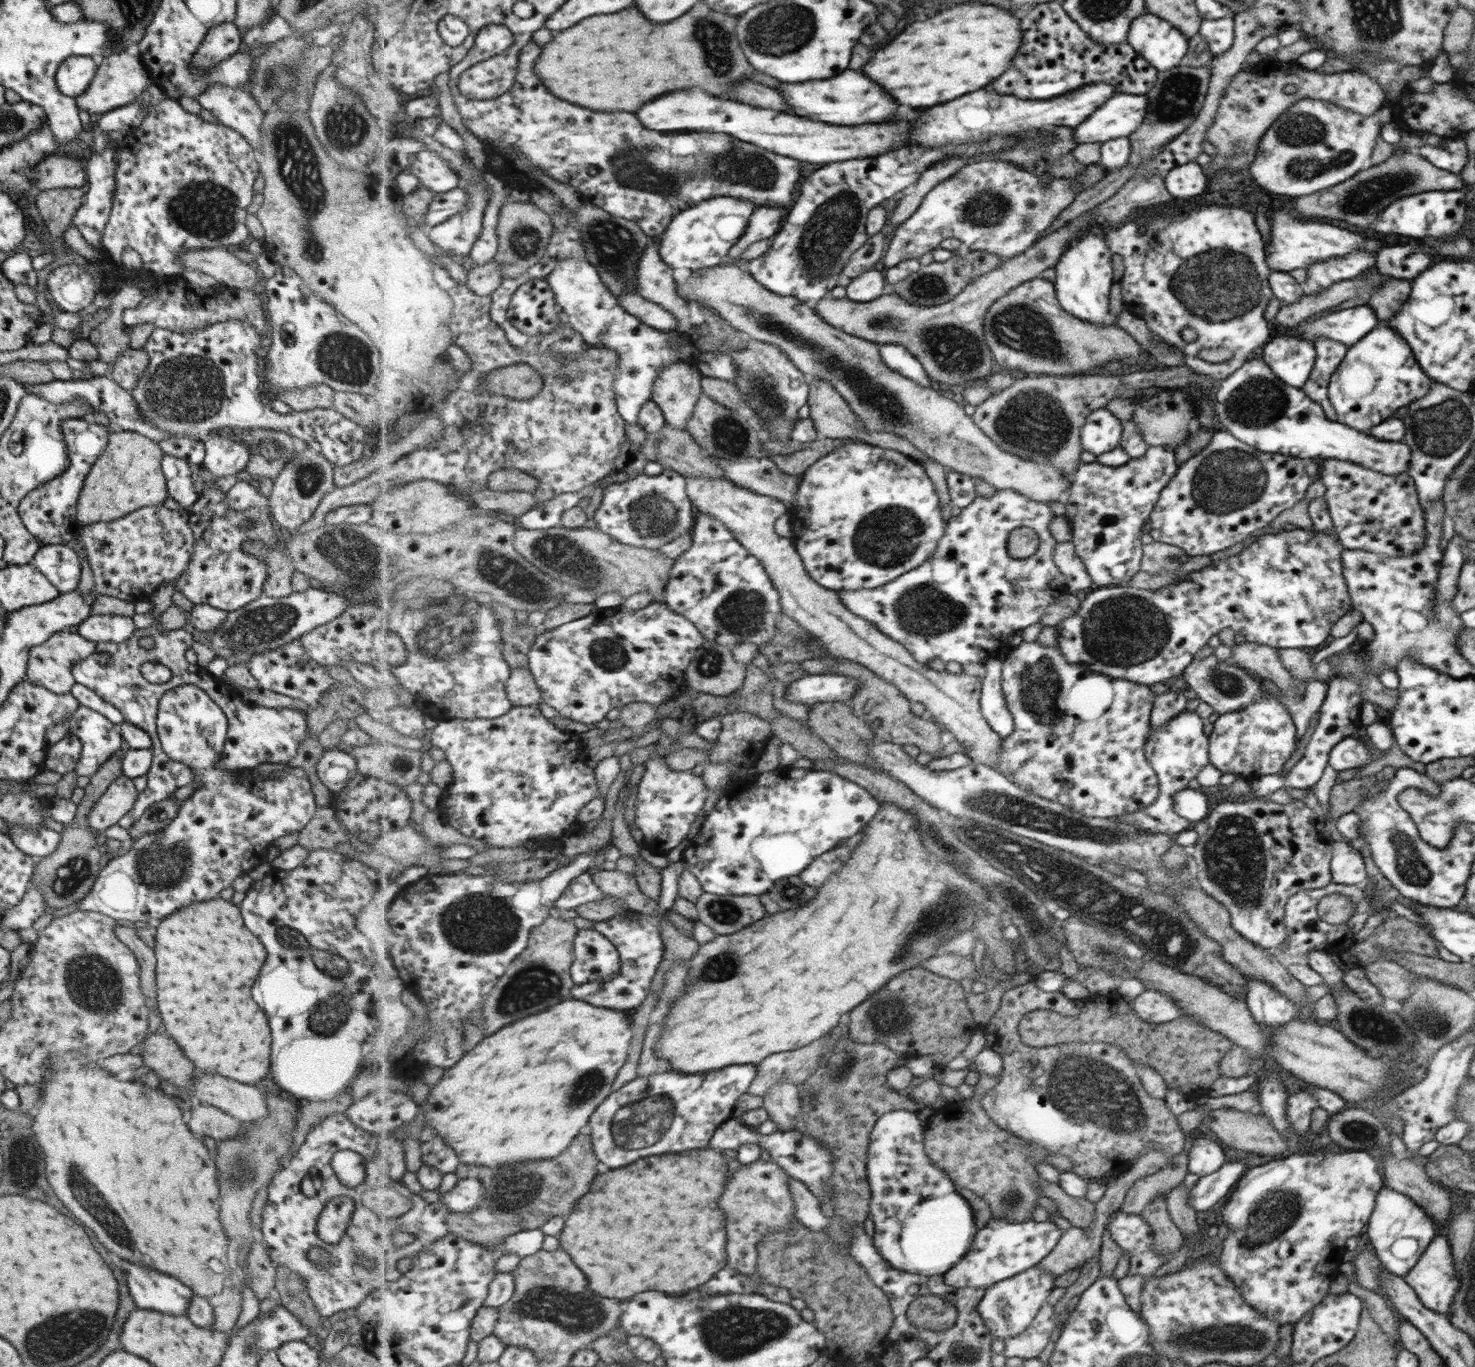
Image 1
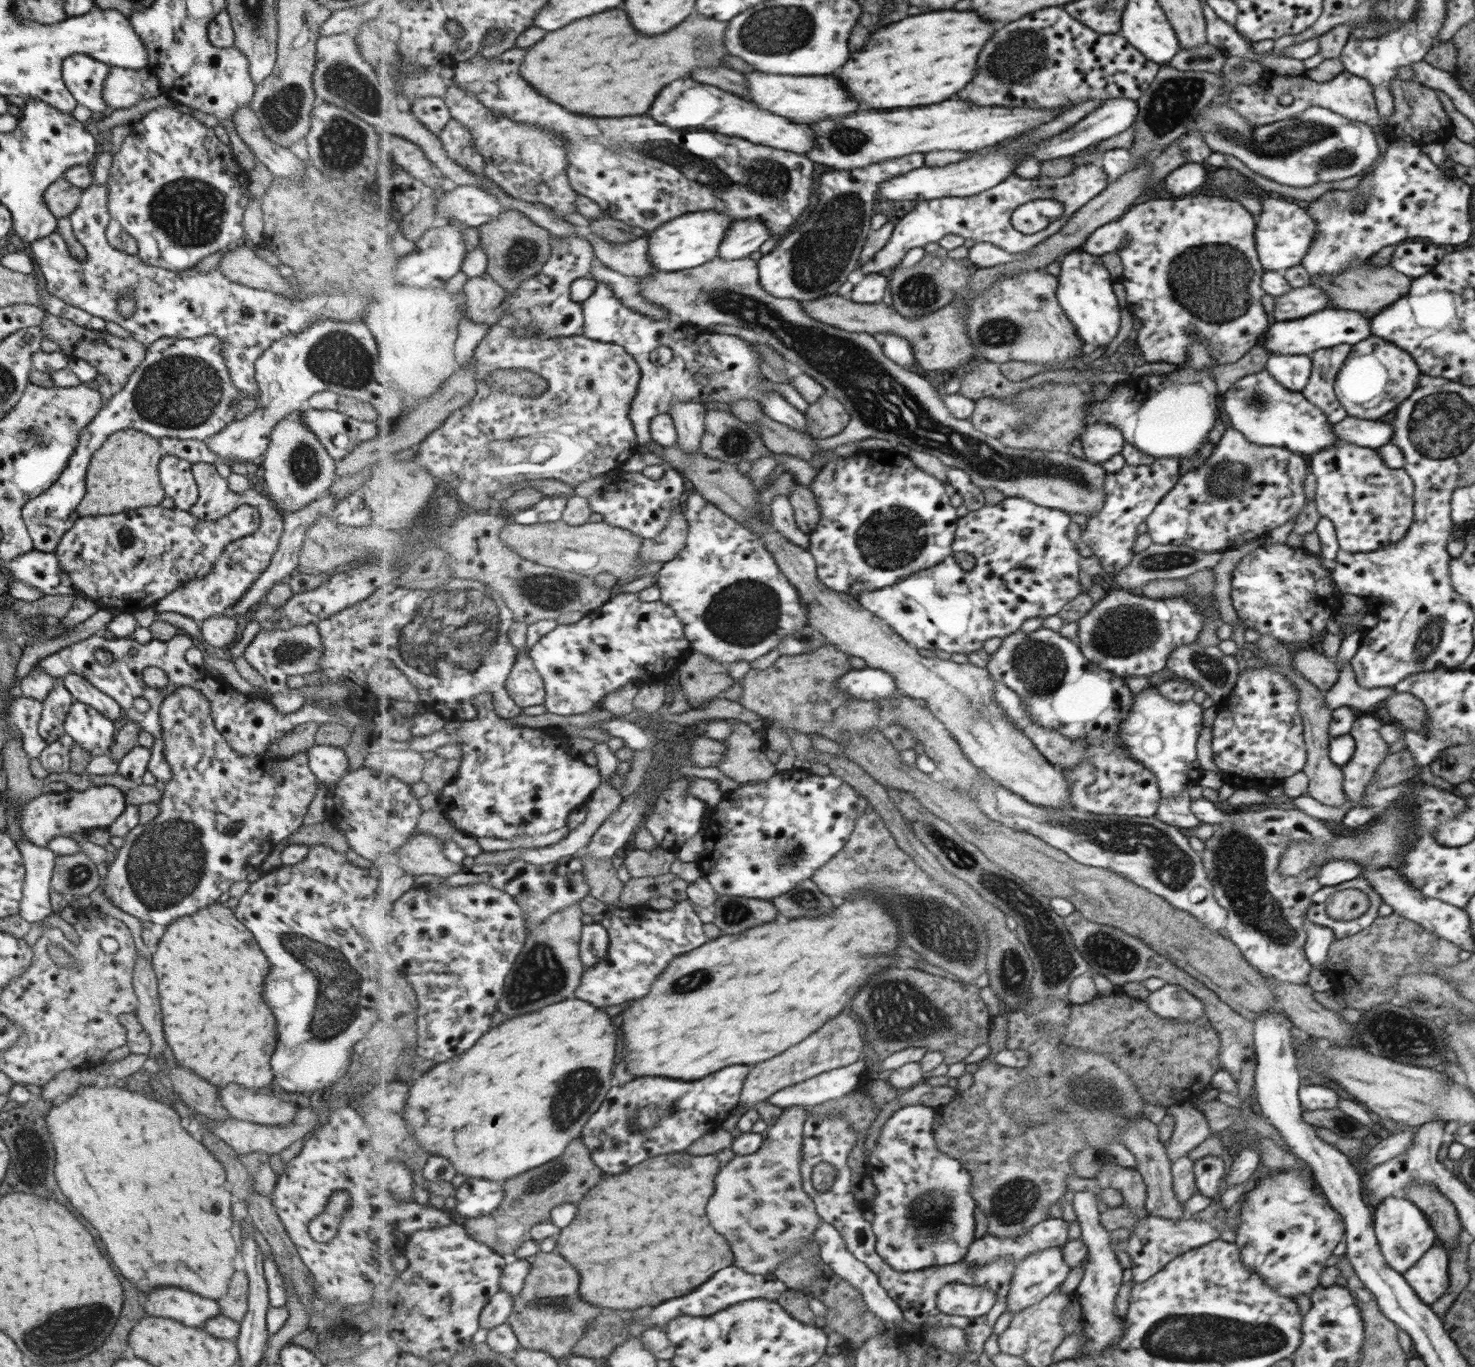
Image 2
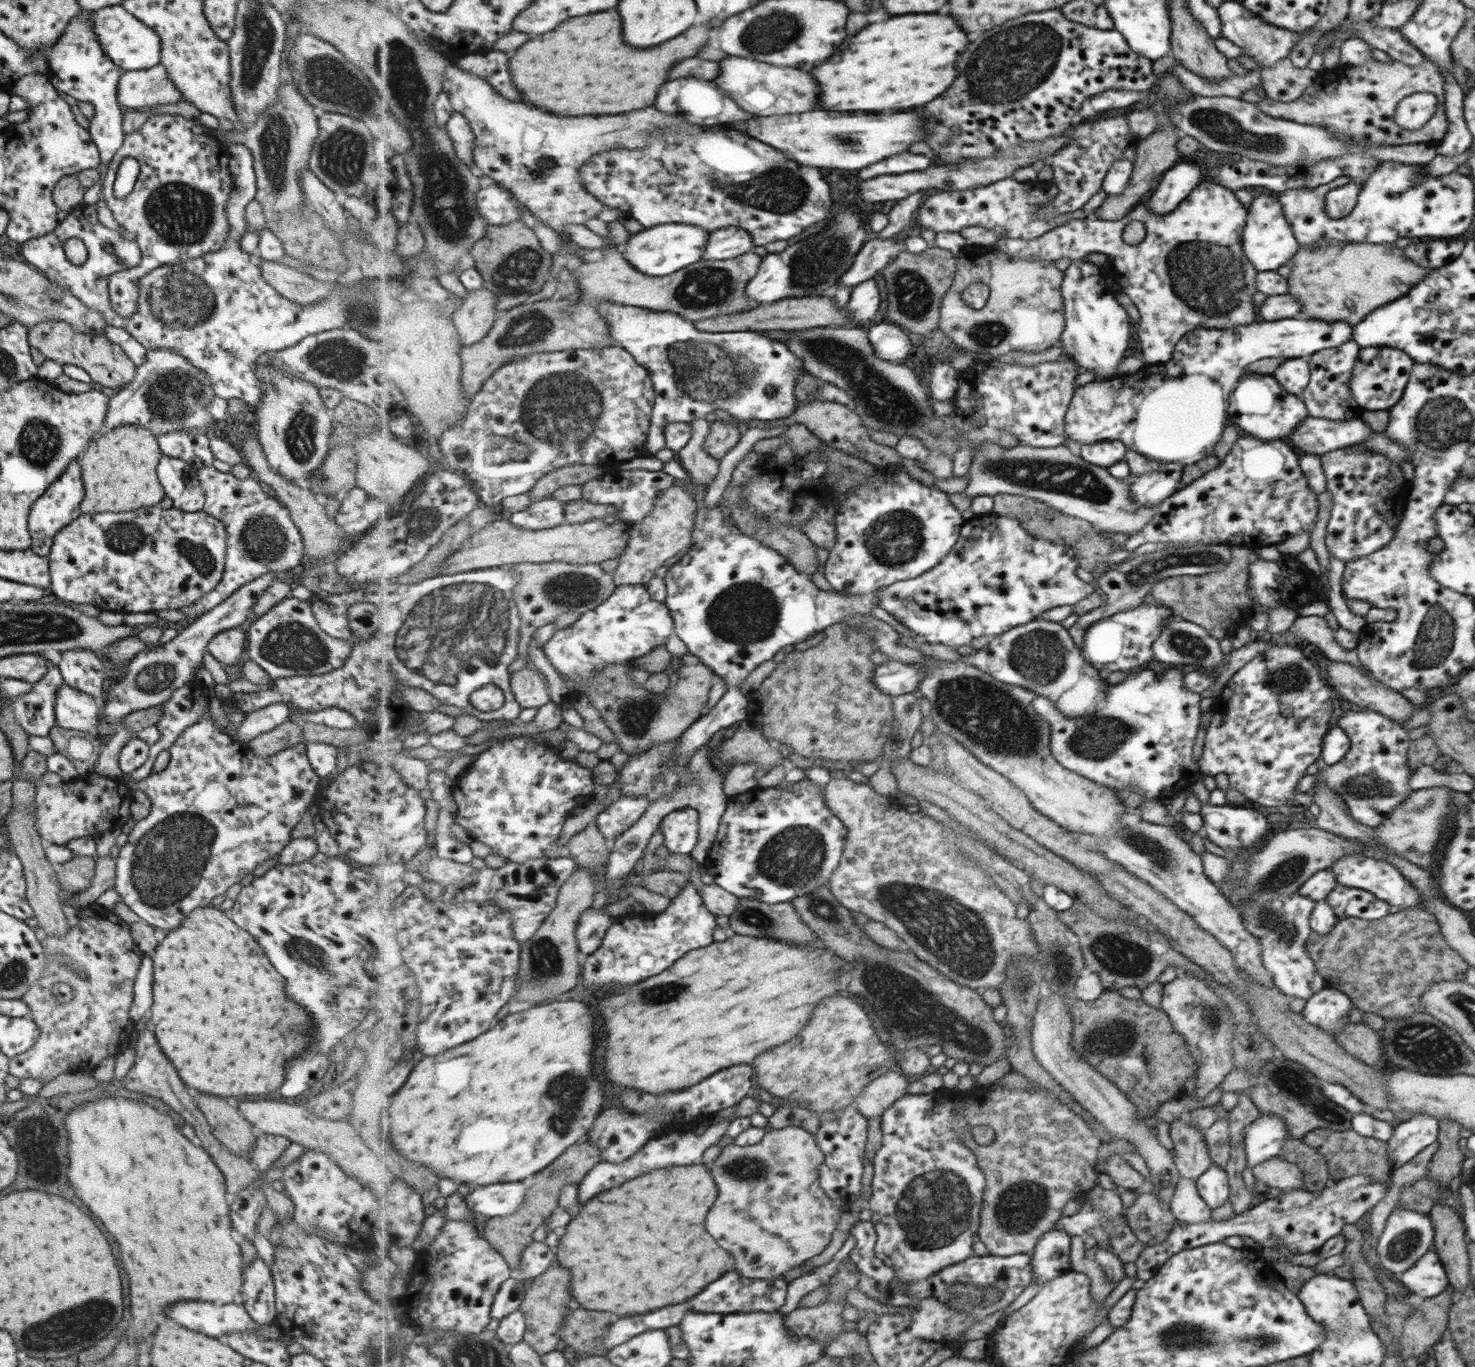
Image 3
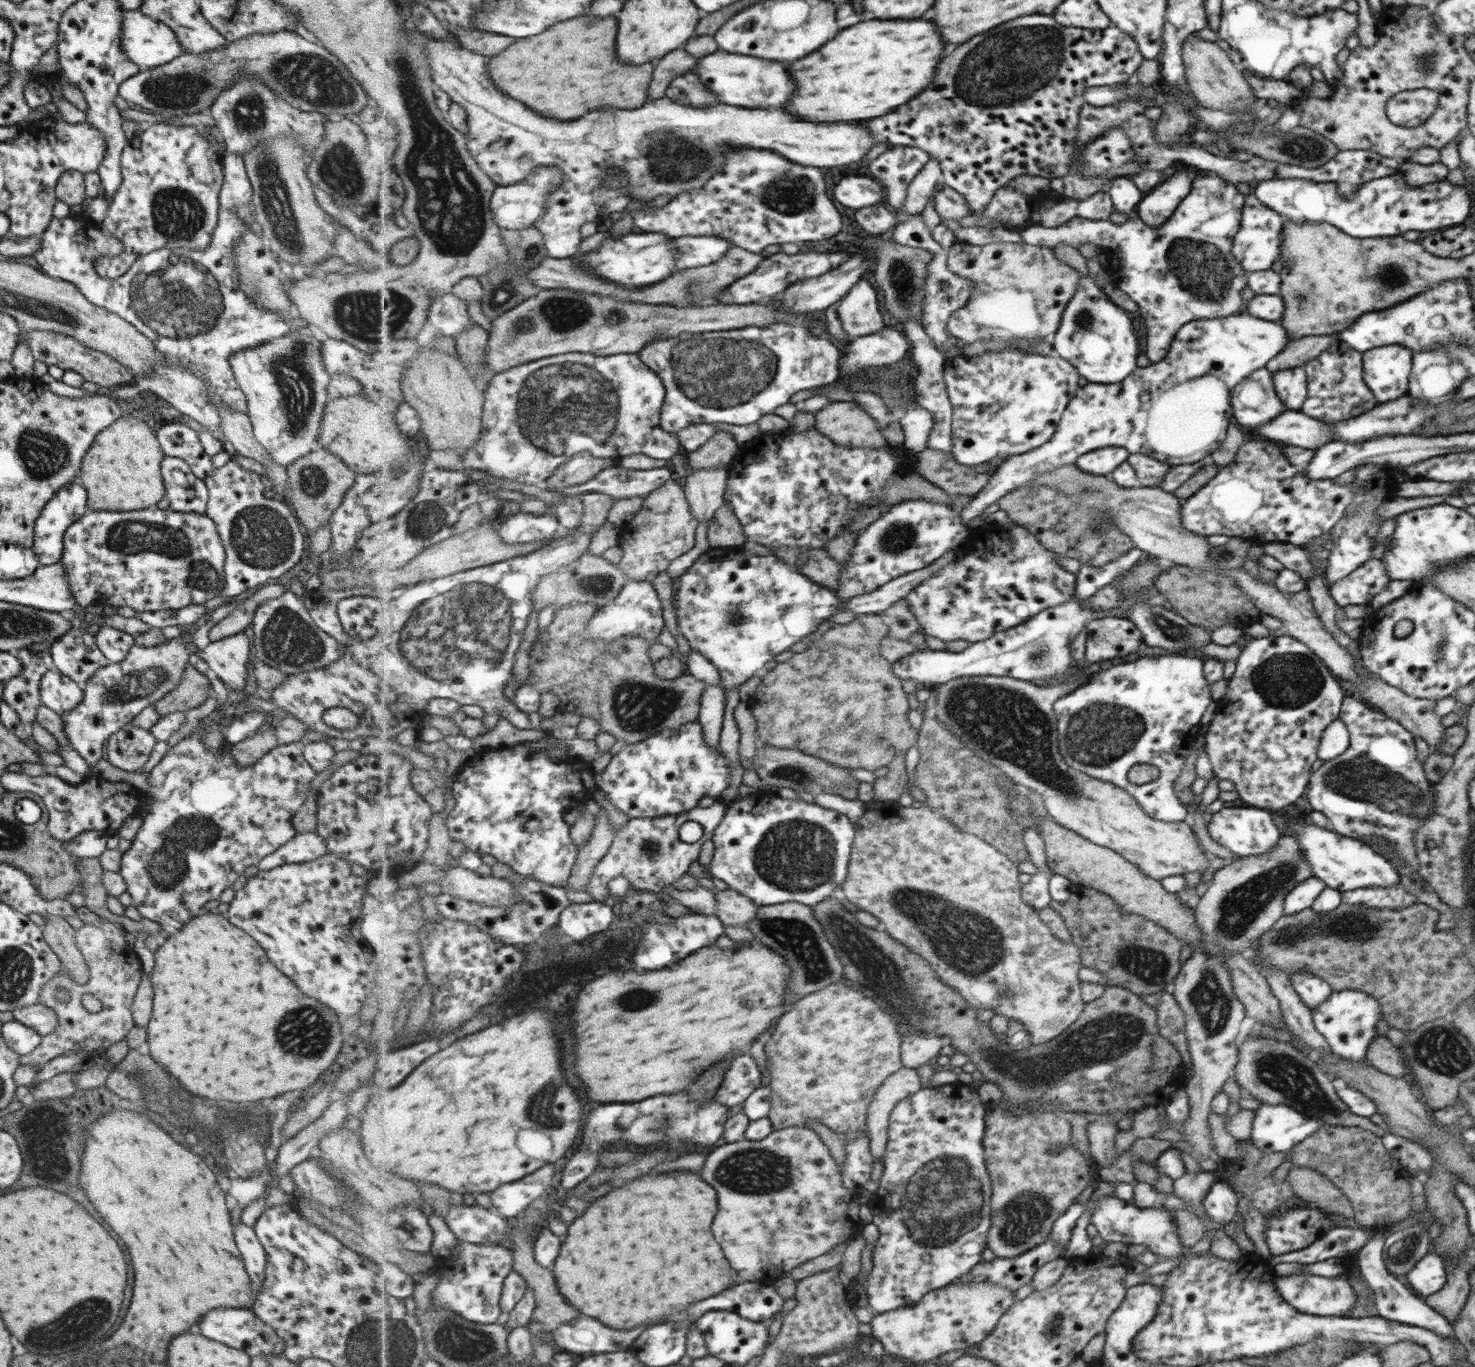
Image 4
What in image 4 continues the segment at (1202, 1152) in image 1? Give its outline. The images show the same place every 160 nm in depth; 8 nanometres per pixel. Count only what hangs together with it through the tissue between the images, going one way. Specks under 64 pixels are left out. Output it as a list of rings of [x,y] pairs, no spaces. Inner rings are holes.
[[[1219,1179],[1209,1187],[1205,1198],[1202,1200],[1202,1207],[1212,1221],[1228,1224],[1235,1214],[1237,1199],[1238,1197],[1235,1196],[1230,1184]]]

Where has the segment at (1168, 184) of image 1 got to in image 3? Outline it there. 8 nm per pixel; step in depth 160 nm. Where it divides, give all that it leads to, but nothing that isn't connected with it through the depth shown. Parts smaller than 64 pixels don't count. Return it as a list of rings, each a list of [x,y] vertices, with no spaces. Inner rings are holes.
[[[1194,161],[1177,162],[1162,173],[1159,183],[1155,185],[1148,199],[1147,206],[1153,214],[1170,213],[1203,179],[1203,171]]]

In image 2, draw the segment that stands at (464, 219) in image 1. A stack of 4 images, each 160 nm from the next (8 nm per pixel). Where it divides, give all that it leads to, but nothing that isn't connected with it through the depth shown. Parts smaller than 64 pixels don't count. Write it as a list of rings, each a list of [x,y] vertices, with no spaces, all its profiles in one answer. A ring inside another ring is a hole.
[[[451,223],[447,226],[429,229],[416,238],[416,250],[405,254],[400,261],[396,278],[398,282],[410,284],[413,287],[443,288],[447,282],[462,271],[467,252],[467,240],[463,238],[465,227],[461,223]]]

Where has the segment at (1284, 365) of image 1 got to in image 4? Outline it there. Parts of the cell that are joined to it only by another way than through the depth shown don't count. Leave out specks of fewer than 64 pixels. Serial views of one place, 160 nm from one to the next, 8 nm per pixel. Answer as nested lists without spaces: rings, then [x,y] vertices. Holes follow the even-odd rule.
[[[1302,367],[1279,370],[1273,374],[1275,394],[1282,399],[1286,410],[1300,410],[1306,397],[1306,376]]]

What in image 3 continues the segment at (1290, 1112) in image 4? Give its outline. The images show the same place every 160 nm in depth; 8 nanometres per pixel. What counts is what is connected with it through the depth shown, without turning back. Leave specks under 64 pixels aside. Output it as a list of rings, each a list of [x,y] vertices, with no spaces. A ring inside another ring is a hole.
[[[1260,1114],[1244,1132],[1245,1166],[1253,1168],[1255,1164],[1277,1157],[1285,1139],[1289,1136],[1286,1123],[1276,1114]]]

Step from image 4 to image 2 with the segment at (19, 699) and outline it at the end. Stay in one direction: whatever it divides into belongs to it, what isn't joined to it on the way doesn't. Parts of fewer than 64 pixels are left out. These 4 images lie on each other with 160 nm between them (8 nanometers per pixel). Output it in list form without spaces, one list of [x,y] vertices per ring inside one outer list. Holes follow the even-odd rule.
[[[61,679],[54,684],[49,694],[42,700],[42,709],[38,722],[38,735],[48,745],[64,733],[63,721],[74,698],[62,685]]]

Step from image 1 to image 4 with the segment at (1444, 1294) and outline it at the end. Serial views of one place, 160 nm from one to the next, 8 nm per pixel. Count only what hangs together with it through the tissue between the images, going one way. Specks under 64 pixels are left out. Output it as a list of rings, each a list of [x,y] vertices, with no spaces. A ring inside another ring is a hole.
[[[1427,1253],[1405,1274],[1405,1278],[1414,1294],[1426,1298],[1446,1285],[1445,1262],[1437,1254]]]

